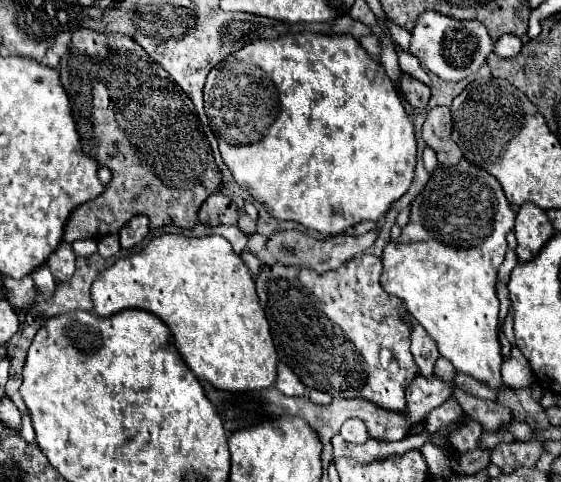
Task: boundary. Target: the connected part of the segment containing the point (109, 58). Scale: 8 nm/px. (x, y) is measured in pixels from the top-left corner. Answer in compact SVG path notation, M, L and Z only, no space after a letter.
M77 29L73 33L69 53L61 59L59 75L69 95L73 117L79 125L83 151L89 153L89 157L95 157L99 165L113 171L113 179L105 191L71 213L63 239L67 243L87 237L101 239L109 233L117 233L135 215L147 215L151 229L159 229L163 225L177 225L181 229L195 227L201 203L221 187L221 173L205 173L208 168L217 168L207 139L209 127L205 127L205 117L195 115L195 105L191 105L169 73L165 73L161 65L139 49L139 45L127 35Z

